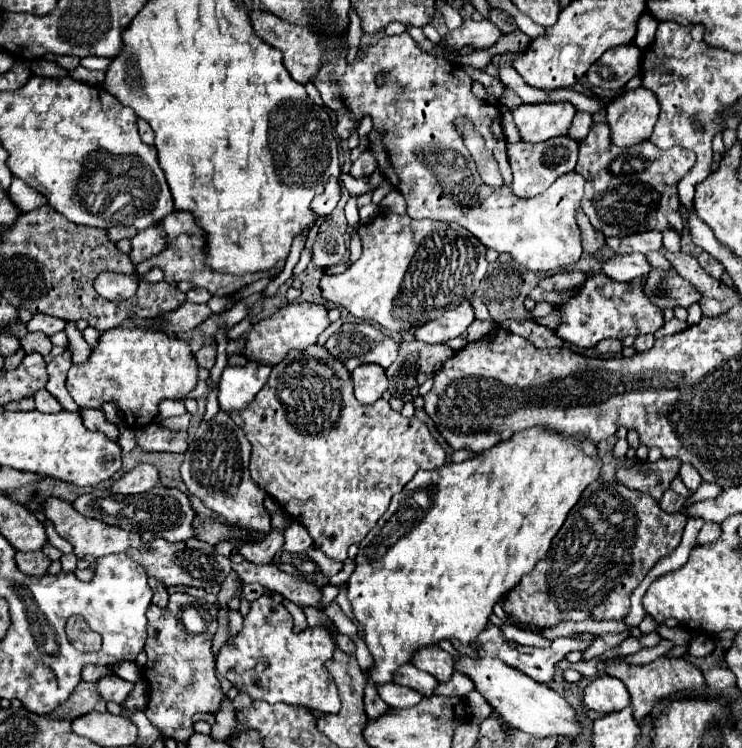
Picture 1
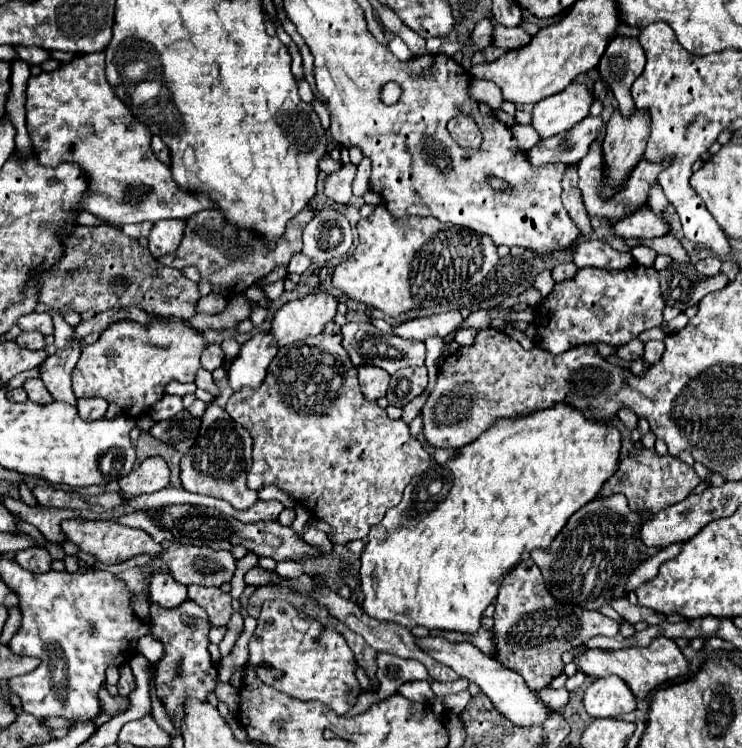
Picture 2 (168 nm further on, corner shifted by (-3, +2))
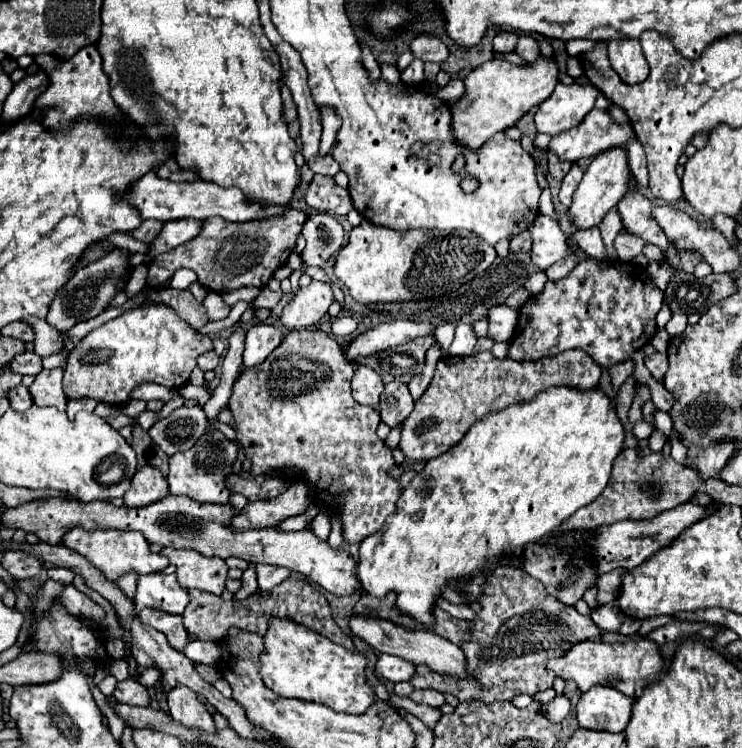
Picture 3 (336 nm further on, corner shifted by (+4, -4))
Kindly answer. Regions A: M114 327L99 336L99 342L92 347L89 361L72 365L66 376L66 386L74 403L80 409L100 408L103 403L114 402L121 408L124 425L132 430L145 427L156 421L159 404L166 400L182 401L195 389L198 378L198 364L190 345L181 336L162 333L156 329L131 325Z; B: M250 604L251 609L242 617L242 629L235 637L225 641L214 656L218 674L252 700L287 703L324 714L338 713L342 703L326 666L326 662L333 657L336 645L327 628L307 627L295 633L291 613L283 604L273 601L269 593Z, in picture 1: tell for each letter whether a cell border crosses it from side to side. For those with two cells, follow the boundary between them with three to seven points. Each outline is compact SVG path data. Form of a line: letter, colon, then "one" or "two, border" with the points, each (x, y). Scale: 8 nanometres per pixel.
A: one
B: one

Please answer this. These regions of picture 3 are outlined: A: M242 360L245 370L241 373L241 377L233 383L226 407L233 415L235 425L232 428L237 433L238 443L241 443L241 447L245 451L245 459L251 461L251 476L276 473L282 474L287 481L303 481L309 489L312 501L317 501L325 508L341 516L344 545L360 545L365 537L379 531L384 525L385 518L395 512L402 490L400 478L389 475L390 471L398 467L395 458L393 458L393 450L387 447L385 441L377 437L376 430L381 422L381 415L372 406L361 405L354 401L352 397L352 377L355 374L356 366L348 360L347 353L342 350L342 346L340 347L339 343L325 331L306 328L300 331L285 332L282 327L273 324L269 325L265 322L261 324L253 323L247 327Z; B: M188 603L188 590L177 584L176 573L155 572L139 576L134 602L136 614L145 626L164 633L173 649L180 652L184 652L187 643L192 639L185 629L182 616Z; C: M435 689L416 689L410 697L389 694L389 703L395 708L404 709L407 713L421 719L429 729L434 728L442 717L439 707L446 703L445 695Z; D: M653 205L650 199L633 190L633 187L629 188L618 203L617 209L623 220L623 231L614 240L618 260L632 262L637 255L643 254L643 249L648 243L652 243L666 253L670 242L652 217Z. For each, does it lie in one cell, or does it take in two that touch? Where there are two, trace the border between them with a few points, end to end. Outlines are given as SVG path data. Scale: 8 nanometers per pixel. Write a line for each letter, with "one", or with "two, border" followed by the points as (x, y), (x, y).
A: two, border (285, 332), (279, 345), (263, 362), (253, 369), (245, 370)
B: two, border (137, 613), (142, 608), (147, 607), (181, 615)
C: two, border (409, 698), (424, 704), (438, 708)
D: two, border (623, 232), (635, 234), (647, 243)

